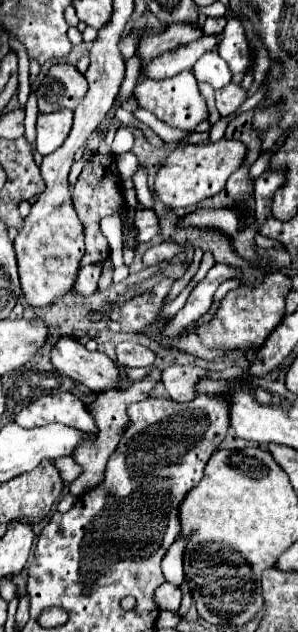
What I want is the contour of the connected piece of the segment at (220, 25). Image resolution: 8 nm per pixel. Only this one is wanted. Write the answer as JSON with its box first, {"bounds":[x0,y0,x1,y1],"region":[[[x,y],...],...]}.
{"bounds":[203,18,225,34],"region":[[[207,18],[203,24],[203,34],[221,34],[225,28],[225,18]]]}

